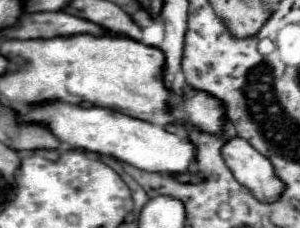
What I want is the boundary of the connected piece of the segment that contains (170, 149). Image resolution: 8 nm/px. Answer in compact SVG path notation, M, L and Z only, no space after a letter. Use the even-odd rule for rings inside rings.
M48 103L48 105L34 105L28 109L22 121L40 121L44 123L60 141L68 143L76 151L94 151L100 155L116 157L124 163L130 163L144 171L158 171L158 173L186 173L194 165L196 145L190 139L182 139L176 133L168 133L164 127L128 117L124 113L90 107L82 109L70 103Z

